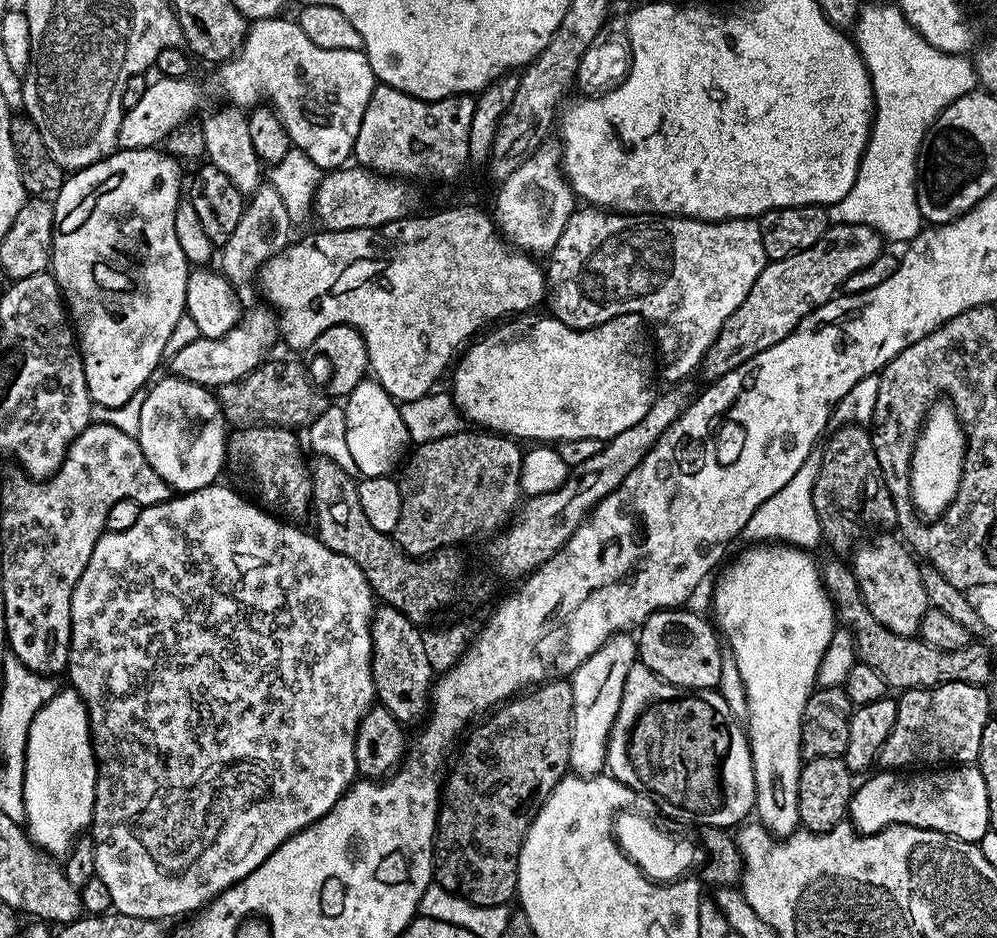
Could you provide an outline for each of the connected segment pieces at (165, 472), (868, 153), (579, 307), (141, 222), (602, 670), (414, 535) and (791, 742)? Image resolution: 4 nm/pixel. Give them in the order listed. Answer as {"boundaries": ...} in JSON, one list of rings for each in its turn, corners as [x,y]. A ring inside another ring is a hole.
{"boundaries":[[[[171,374],[165,376],[165,380],[157,379],[147,389],[145,401],[142,402],[138,435],[140,449],[146,462],[150,462],[150,466],[168,483],[169,488],[180,494],[197,492],[217,483],[221,479],[220,471],[226,468],[226,441],[230,432],[226,427],[225,412],[220,408],[217,397],[205,385],[182,380]]],[[[895,3],[863,7],[856,17],[854,43],[860,50],[860,56],[868,68],[868,78],[872,81],[874,115],[854,184],[844,198],[827,209],[828,218],[832,224],[870,226],[885,241],[907,242],[914,239],[922,227],[916,201],[916,161],[920,159],[920,146],[932,123],[949,104],[967,92],[977,91],[976,69],[967,55],[943,52],[930,46],[930,42],[926,42],[926,38],[922,38],[922,34],[918,34],[918,30],[904,20],[902,10]]],[[[591,206],[581,207],[579,210],[573,211],[573,214],[570,219],[566,222],[566,230],[562,230],[562,238],[558,238],[558,242],[556,243],[556,248],[552,253],[550,253],[550,259],[552,260],[549,264],[546,264],[546,288],[550,293],[552,292],[552,309],[550,309],[551,315],[555,317],[555,319],[561,320],[566,326],[570,326],[571,328],[596,328],[600,324],[605,324],[606,322],[610,322],[613,320],[615,316],[631,316],[633,314],[643,318],[649,325],[656,324],[656,336],[654,332],[654,340],[657,340],[660,343],[660,356],[664,359],[664,365],[659,365],[658,368],[658,376],[660,376],[664,380],[684,380],[688,375],[691,374],[692,371],[699,369],[701,367],[703,358],[705,354],[708,352],[709,346],[716,340],[716,336],[722,330],[722,326],[726,322],[726,318],[730,318],[730,314],[734,314],[734,310],[738,310],[738,306],[742,306],[742,302],[746,298],[746,294],[748,291],[752,289],[753,282],[758,278],[758,274],[762,274],[762,270],[766,265],[769,264],[768,255],[766,254],[766,250],[762,246],[762,234],[760,233],[759,223],[755,219],[745,218],[742,220],[698,220],[690,216],[656,216],[655,218],[645,218],[640,214],[621,214],[619,212],[610,212],[607,210],[597,210]]],[[[159,147],[154,148],[120,148],[107,156],[104,160],[94,162],[85,168],[77,168],[72,176],[60,188],[60,193],[54,198],[54,227],[50,241],[50,271],[60,287],[61,297],[74,321],[75,331],[78,333],[78,347],[80,355],[84,357],[84,373],[88,383],[88,393],[92,395],[93,405],[116,408],[130,403],[135,392],[145,387],[153,379],[152,371],[160,364],[160,356],[165,355],[164,347],[174,330],[174,326],[185,315],[184,299],[190,265],[178,246],[178,238],[174,230],[176,205],[181,203],[182,188],[180,192],[181,165],[173,160],[167,152]]],[[[631,635],[612,636],[570,677],[574,694],[574,710],[572,711],[572,738],[570,740],[570,768],[577,776],[599,776],[605,771],[608,763],[608,739],[614,726],[614,718],[618,714],[618,706],[622,706],[622,690],[626,682],[626,674],[630,674],[630,666],[637,663],[638,644]]],[[[457,430],[450,436],[416,444],[414,451],[407,457],[398,476],[402,490],[402,514],[398,517],[398,526],[390,534],[406,555],[431,557],[441,550],[460,546],[456,544],[463,540],[499,533],[513,519],[522,500],[520,475],[524,452],[521,445],[510,436],[501,436],[487,430],[472,431],[476,432]]],[[[760,542],[748,546],[724,573],[721,571],[715,577],[716,589],[712,592],[715,627],[727,647],[728,644],[732,647],[731,659],[742,678],[748,699],[746,735],[752,751],[756,783],[754,816],[777,838],[791,836],[801,827],[799,776],[802,767],[802,714],[817,687],[816,675],[830,646],[830,638],[838,628],[832,597],[824,589],[821,569],[808,556],[811,555],[803,548],[779,542]]]]}

